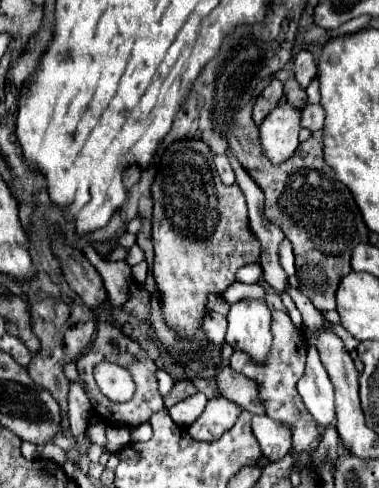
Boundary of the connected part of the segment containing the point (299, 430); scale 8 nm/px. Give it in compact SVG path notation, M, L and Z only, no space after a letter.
M272 311L271 332L273 335L272 349L264 365L252 361L252 357L246 355L244 351L234 351L230 359L230 367L259 383L261 389L259 396L265 407L265 414L270 419L276 419L278 423L290 427L292 443L296 451L308 451L308 445L318 437L318 425L308 413L308 409L304 407L296 391L296 383L300 375L304 373L304 363L306 363L306 337L292 325L288 313L284 311Z

